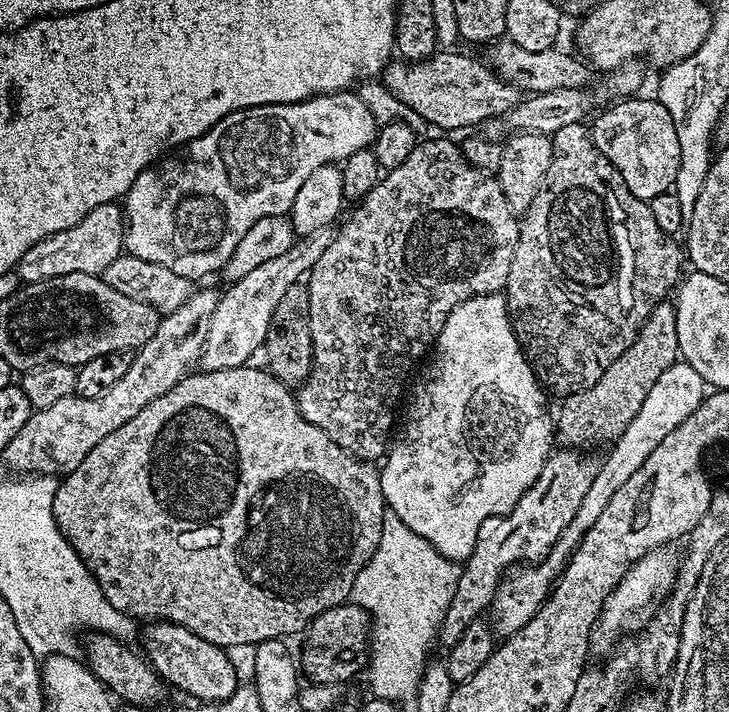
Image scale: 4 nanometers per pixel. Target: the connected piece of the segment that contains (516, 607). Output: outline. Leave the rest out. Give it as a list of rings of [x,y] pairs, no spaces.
[[[683,362],[670,365],[663,372],[662,378],[658,378],[658,382],[650,386],[650,394],[646,394],[646,402],[642,402],[642,410],[638,410],[634,422],[630,422],[630,426],[626,426],[626,430],[607,449],[608,457],[603,457],[600,473],[594,478],[586,498],[582,498],[582,506],[578,506],[574,522],[570,522],[570,526],[562,530],[558,542],[543,560],[535,566],[525,567],[528,569],[517,576],[509,575],[501,580],[490,607],[490,624],[497,637],[513,636],[518,630],[522,630],[522,626],[526,626],[526,622],[530,622],[530,618],[534,618],[534,614],[538,614],[554,587],[554,581],[563,573],[565,565],[579,547],[580,540],[588,533],[590,526],[598,522],[598,514],[606,510],[606,502],[610,502],[610,498],[614,498],[614,494],[618,494],[618,490],[629,480],[630,474],[634,474],[634,470],[638,470],[638,466],[642,466],[642,462],[646,462],[646,458],[654,454],[654,449],[661,444],[662,438],[666,438],[666,434],[673,430],[678,430],[678,426],[682,426],[682,422],[686,422],[686,418],[690,418],[690,414],[698,410],[705,395],[706,385],[702,374],[698,374],[694,366]]]

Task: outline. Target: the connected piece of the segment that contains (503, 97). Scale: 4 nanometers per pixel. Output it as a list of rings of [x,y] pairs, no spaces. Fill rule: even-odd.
[[[437,50],[433,52],[431,56],[426,57],[424,60],[413,60],[411,62],[399,58],[393,59],[388,65],[384,67],[384,71],[382,73],[382,81],[383,80],[385,86],[388,87],[389,90],[392,91],[393,94],[396,95],[397,98],[400,99],[410,111],[413,112],[414,115],[421,116],[421,118],[424,119],[426,123],[437,124],[437,126],[440,128],[468,128],[464,130],[475,129],[472,128],[475,126],[475,124],[480,124],[483,122],[483,120],[490,119],[491,116],[496,116],[496,118],[503,117],[505,112],[508,112],[510,109],[516,107],[516,105],[519,104],[522,99],[522,93],[520,89],[515,88],[515,86],[512,84],[508,84],[503,78],[496,75],[496,73],[488,67],[487,63],[485,63],[483,59],[475,60],[475,58],[472,56],[463,56],[463,54],[460,53],[460,50]]]

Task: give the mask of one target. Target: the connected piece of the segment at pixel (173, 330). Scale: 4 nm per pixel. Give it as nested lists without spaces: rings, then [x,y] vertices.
[[[212,288],[193,291],[192,297],[178,310],[167,313],[161,319],[158,330],[154,330],[154,338],[150,338],[150,342],[143,344],[133,355],[130,370],[126,370],[126,375],[114,385],[114,390],[102,394],[102,398],[82,398],[73,394],[58,398],[54,406],[35,409],[26,426],[10,438],[10,446],[6,446],[2,460],[16,474],[72,472],[78,462],[82,462],[82,458],[86,458],[86,454],[90,454],[90,450],[106,438],[106,434],[114,434],[118,426],[126,426],[138,410],[146,410],[154,398],[166,394],[183,376],[189,375],[190,369],[200,359],[202,336],[198,329],[211,316],[220,295]]]

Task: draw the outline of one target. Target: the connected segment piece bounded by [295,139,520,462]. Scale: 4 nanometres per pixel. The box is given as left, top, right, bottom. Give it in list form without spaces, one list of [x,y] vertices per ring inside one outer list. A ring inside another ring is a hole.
[[[421,139],[417,143],[416,149],[410,154],[410,158],[406,158],[406,162],[402,162],[402,166],[387,169],[381,175],[374,190],[370,190],[370,194],[359,201],[355,211],[359,216],[366,216],[360,230],[356,230],[356,222],[349,222],[345,219],[341,232],[337,231],[333,235],[332,241],[322,253],[324,262],[332,262],[332,260],[328,260],[330,254],[334,250],[340,252],[340,272],[309,272],[306,276],[310,294],[310,322],[312,323],[312,372],[308,375],[308,379],[299,385],[295,398],[302,418],[306,418],[306,422],[326,430],[326,434],[330,434],[330,438],[334,442],[338,442],[338,446],[342,446],[342,450],[346,450],[351,456],[356,456],[360,460],[376,462],[385,455],[386,445],[389,443],[390,433],[393,431],[394,421],[398,416],[396,403],[399,400],[401,403],[406,392],[404,379],[408,375],[410,375],[409,377],[413,375],[414,369],[421,363],[420,356],[429,355],[438,334],[441,333],[442,326],[445,325],[446,318],[450,318],[450,314],[462,302],[476,296],[495,295],[507,287],[510,262],[514,262],[514,250],[518,246],[520,220],[517,213],[513,212],[510,202],[506,202],[506,194],[502,194],[499,179],[495,175],[470,166],[470,162],[466,162],[466,158],[460,153],[460,145],[455,139],[453,141]],[[404,248],[408,248],[408,251],[416,254],[414,262],[408,262],[408,264],[404,262]]]

